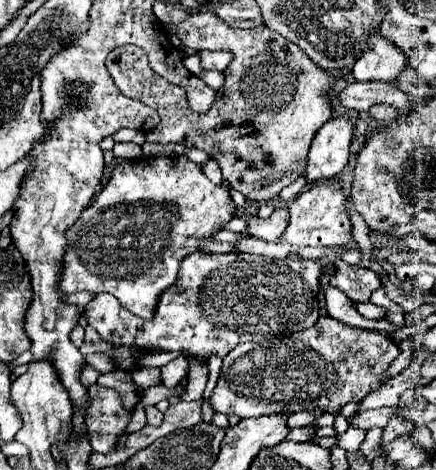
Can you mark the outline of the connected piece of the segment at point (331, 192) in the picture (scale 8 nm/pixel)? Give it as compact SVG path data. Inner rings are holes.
M323 180L311 186L309 190L301 192L289 206L289 214L289 226L279 242L263 242L259 238L249 236L237 244L239 252L253 252L269 258L285 258L305 246L347 246L349 240L353 240L351 220L345 210L345 194L339 180Z

